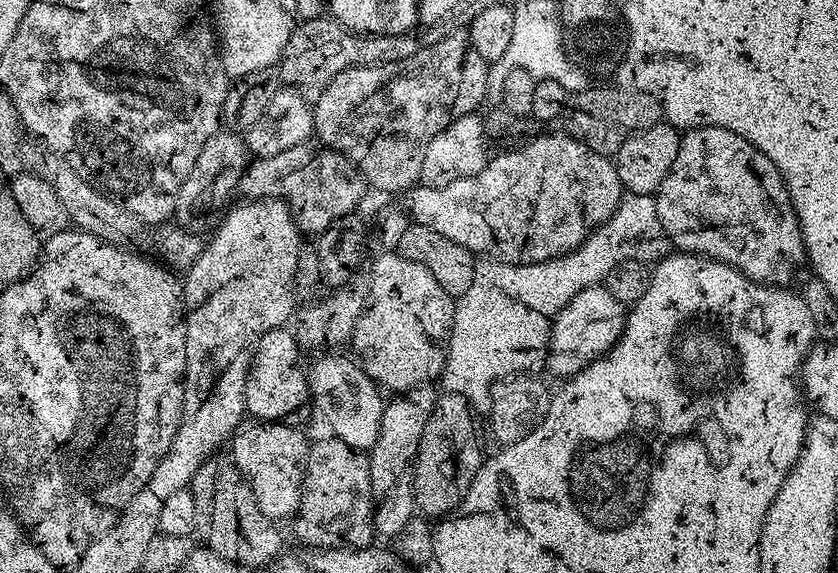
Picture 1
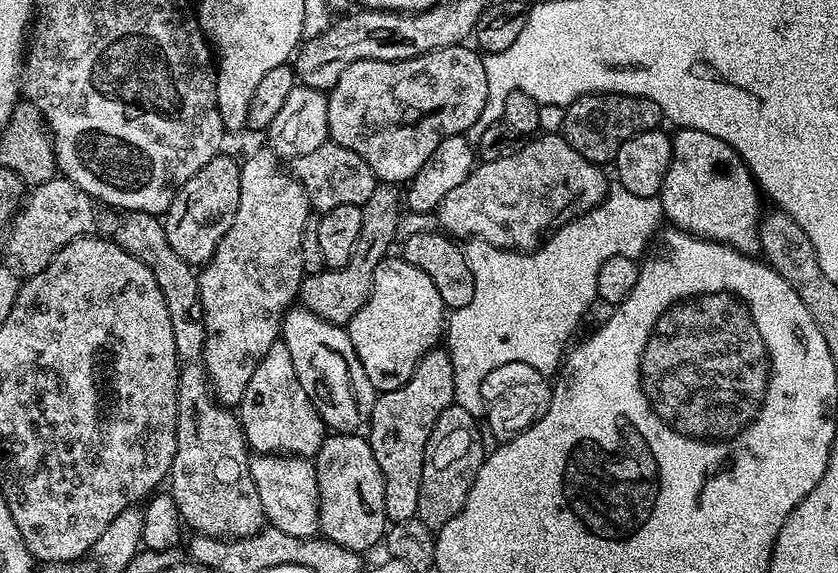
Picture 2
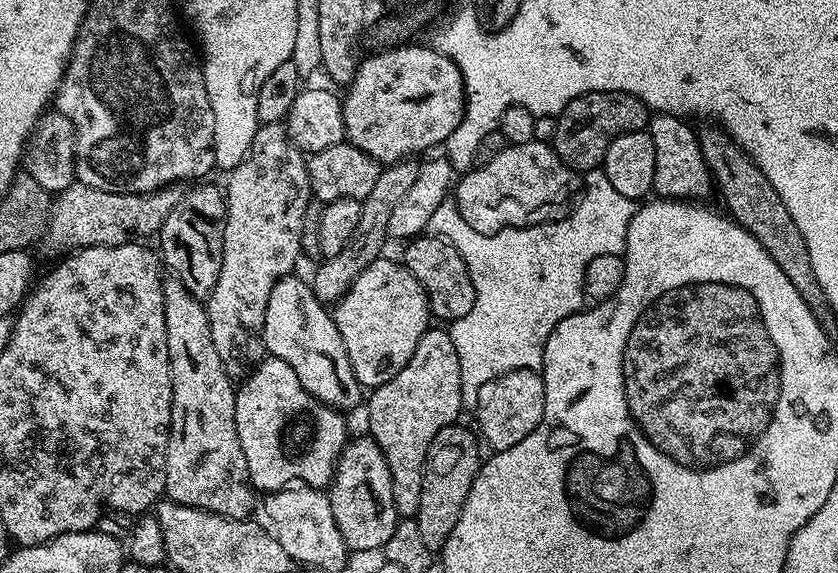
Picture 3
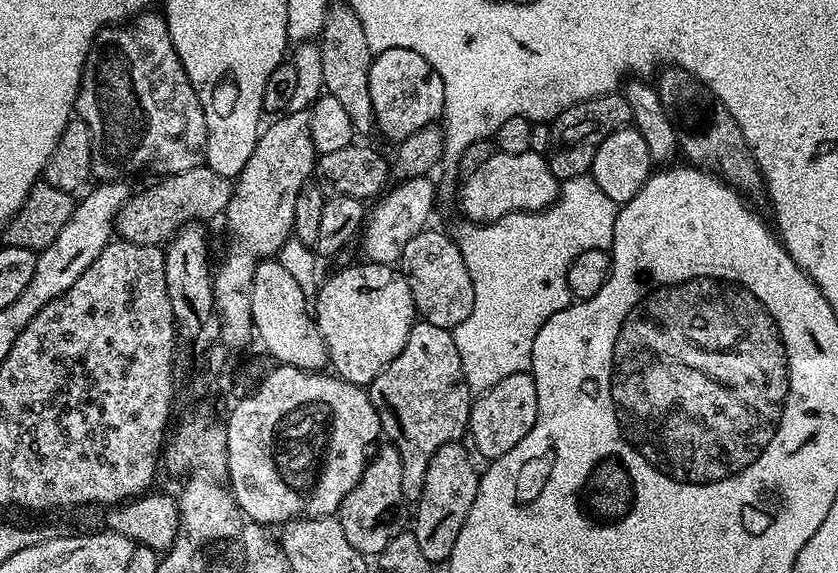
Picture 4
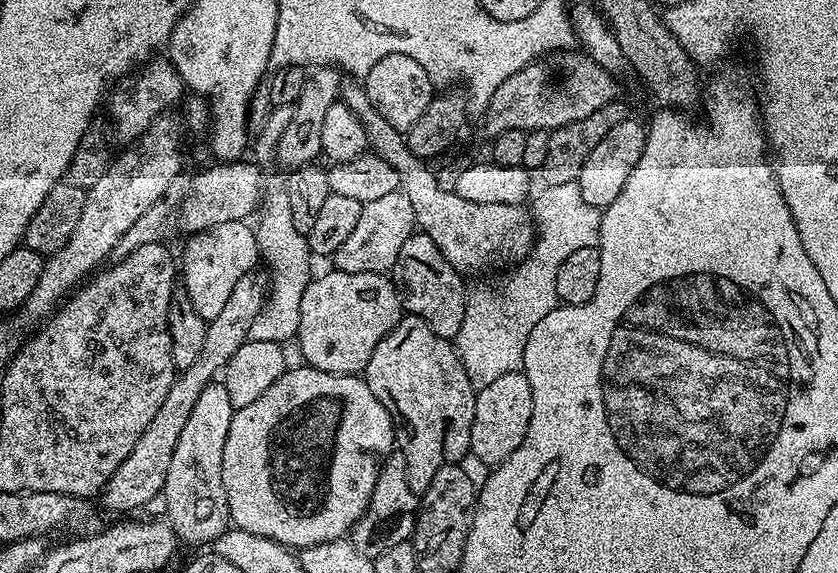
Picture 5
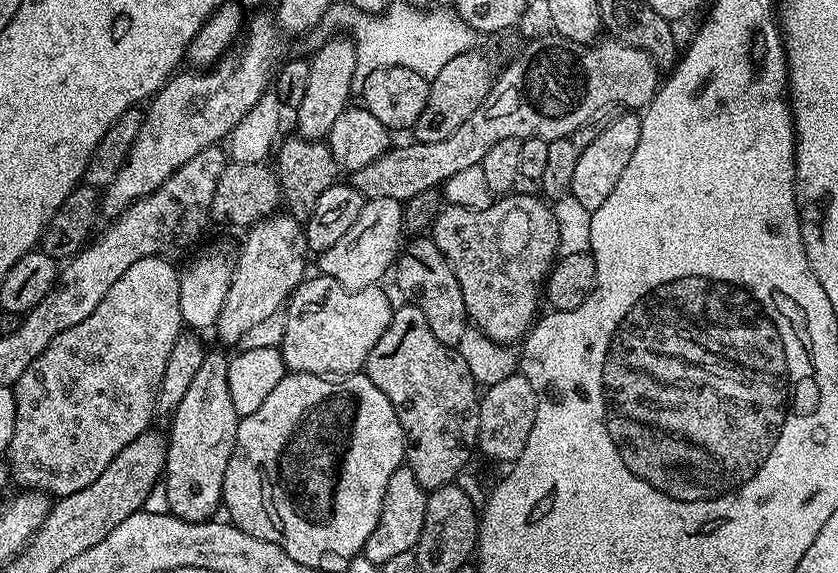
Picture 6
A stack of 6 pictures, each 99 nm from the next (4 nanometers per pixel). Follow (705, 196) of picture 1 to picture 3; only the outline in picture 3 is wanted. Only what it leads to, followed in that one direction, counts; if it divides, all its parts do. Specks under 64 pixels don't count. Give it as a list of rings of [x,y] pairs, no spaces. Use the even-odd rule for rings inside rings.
[[[656,114],[649,119],[647,134],[654,142],[654,182],[652,192],[669,200],[700,202],[714,192],[712,172],[700,149],[697,133],[681,117]]]

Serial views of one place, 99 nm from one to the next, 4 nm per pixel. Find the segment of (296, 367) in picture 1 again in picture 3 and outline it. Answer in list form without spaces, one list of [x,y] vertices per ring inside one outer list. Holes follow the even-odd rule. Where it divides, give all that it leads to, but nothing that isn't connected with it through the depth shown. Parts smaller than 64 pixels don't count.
[[[268,356],[261,360],[260,363],[248,373],[246,379],[241,384],[244,385],[239,385],[239,387],[236,388],[236,425],[238,426],[238,442],[242,442],[242,454],[246,454],[248,479],[251,480],[252,487],[260,494],[280,492],[286,487],[295,485],[297,482],[310,488],[327,489],[329,485],[331,485],[332,476],[336,473],[338,458],[342,454],[345,444],[347,444],[350,439],[348,428],[344,425],[343,418],[340,417],[343,415],[341,415],[337,409],[331,408],[328,404],[322,404],[313,398],[313,396],[304,389],[302,382],[298,382],[298,374],[294,374],[294,370],[290,370],[290,366],[286,366],[286,362],[282,362],[273,356]]]

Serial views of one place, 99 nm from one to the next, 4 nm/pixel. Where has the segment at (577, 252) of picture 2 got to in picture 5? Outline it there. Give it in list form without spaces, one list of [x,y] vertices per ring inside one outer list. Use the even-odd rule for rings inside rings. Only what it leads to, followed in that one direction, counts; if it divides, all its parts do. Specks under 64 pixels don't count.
[[[567,184],[557,188],[545,187],[544,196],[530,204],[530,211],[534,221],[534,247],[529,255],[519,261],[504,277],[500,284],[493,288],[480,288],[473,291],[468,297],[466,306],[466,318],[462,318],[462,330],[454,338],[456,353],[460,355],[462,366],[470,378],[472,387],[479,390],[490,386],[502,374],[521,371],[524,367],[524,355],[526,354],[526,338],[530,338],[530,330],[550,314],[560,304],[558,298],[558,270],[562,262],[574,254],[574,250],[594,248],[600,243],[600,217],[601,209],[592,208],[586,198],[582,198],[582,190],[578,190],[576,184]]]

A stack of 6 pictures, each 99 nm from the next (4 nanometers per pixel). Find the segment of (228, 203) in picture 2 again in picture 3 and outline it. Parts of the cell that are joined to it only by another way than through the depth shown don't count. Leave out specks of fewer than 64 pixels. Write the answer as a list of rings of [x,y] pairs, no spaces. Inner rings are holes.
[[[200,182],[195,185],[193,192],[185,191],[181,195],[178,206],[170,210],[166,222],[158,233],[160,240],[159,255],[162,264],[168,268],[171,275],[190,294],[207,298],[218,282],[218,274],[222,270],[222,250],[224,249],[224,223],[228,217],[228,201],[225,193],[220,192],[212,184]]]

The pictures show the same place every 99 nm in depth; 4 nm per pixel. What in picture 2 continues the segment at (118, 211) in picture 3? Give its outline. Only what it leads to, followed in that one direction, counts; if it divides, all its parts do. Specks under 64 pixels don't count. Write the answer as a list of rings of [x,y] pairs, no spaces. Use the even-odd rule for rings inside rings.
[[[57,174],[45,184],[35,185],[21,204],[7,237],[8,267],[21,278],[46,270],[46,266],[50,266],[54,254],[58,254],[62,246],[74,242],[79,236],[91,236],[97,231],[96,208],[98,209],[97,201],[86,195],[77,184],[67,180],[63,174]]]

